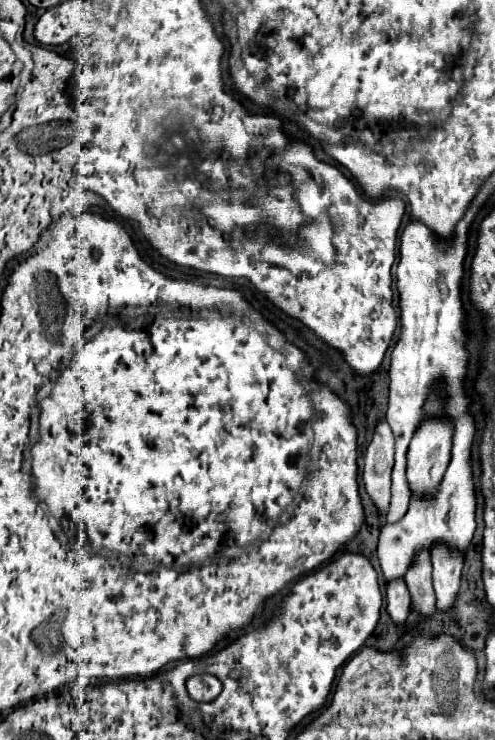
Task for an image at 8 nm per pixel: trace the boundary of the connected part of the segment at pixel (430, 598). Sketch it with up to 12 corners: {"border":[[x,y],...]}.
{"border":[[419,549],[405,573],[413,609],[433,615],[431,555]]}

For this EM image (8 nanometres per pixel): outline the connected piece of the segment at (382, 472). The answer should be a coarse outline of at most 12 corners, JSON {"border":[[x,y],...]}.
{"border":[[379,419],[365,453],[363,481],[385,517],[395,437]]}

